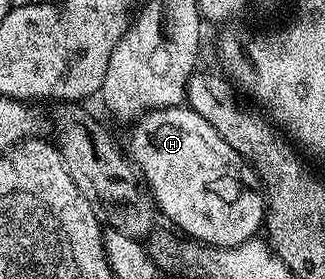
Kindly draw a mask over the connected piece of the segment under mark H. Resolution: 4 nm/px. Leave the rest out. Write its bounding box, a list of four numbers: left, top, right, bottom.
[124,104,266,249]

